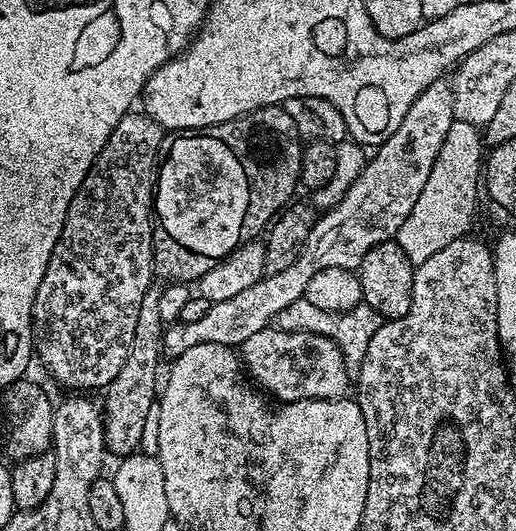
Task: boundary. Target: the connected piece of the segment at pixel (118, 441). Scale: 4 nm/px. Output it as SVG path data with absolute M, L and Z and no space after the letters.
M152 287L147 290L145 299L141 299L141 311L137 311L137 331L133 331L133 343L129 347L129 355L125 355L125 363L121 363L121 371L107 384L105 392L102 394L101 412L103 414L103 434L107 444L108 454L116 453L116 458L122 459L131 456L140 448L143 441L143 432L147 429L147 416L152 416L157 405L157 381L155 376L159 373L159 357L161 358L161 346L163 344L163 331L165 323L161 315L157 315L157 299L159 289Z

